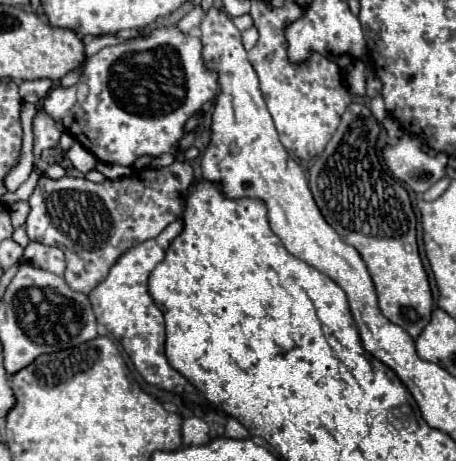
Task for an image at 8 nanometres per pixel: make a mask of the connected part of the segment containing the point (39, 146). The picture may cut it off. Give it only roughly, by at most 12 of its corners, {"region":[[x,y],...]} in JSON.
{"region":[[43,110],[33,118],[35,168],[41,150],[57,146],[61,130]]}

